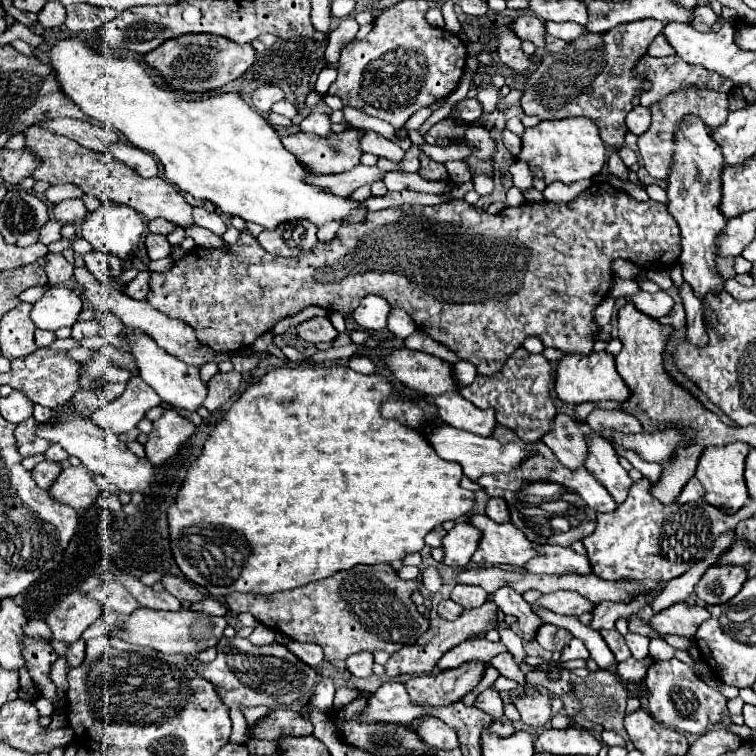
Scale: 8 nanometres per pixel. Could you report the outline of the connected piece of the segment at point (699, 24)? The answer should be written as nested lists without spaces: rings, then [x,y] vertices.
[[[694,7],[694,17],[690,21],[690,25],[696,31],[712,31],[712,25],[716,23],[716,13],[710,7]]]

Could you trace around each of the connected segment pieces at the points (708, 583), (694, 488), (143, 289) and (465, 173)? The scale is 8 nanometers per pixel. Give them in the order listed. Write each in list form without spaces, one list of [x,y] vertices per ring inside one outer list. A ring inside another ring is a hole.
[[[710,567],[696,585],[696,595],[708,605],[728,603],[748,579],[744,567]]]
[[[696,477],[690,479],[690,483],[686,483],[686,487],[682,489],[682,493],[678,495],[678,503],[690,503],[690,501],[702,501],[702,495],[704,495],[704,489],[702,485],[698,483]]]
[[[140,271],[134,281],[130,281],[122,291],[132,299],[144,299],[148,293],[148,271]]]
[[[447,161],[445,163],[449,178],[455,184],[462,184],[471,180],[467,165],[462,161]]]

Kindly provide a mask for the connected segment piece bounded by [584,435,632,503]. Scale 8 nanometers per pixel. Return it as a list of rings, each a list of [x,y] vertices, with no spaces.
[[[600,435],[592,437],[584,467],[592,475],[596,475],[596,479],[608,489],[616,503],[622,503],[626,499],[632,479],[628,477],[628,471],[624,471],[618,463],[618,455],[610,447],[610,443],[606,443]]]

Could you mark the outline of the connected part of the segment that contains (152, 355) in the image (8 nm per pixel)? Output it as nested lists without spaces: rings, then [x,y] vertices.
[[[132,329],[130,335],[132,335],[132,343],[134,343],[132,355],[134,355],[134,359],[140,367],[140,377],[146,383],[150,383],[150,387],[154,387],[154,391],[158,391],[162,401],[166,401],[166,403],[170,403],[178,409],[196,413],[204,405],[204,399],[206,399],[206,393],[208,393],[208,385],[200,377],[200,367],[190,367],[190,365],[182,363],[180,359],[176,359],[174,355],[166,353],[144,331]]]

